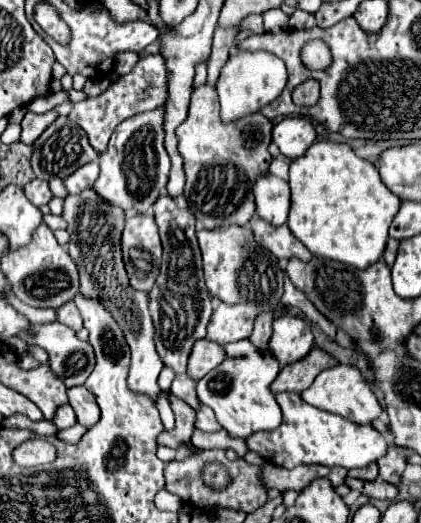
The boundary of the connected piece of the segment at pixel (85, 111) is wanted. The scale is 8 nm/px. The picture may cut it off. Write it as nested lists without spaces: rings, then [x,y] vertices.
[[[149,54],[141,58],[141,62],[131,70],[131,74],[121,76],[119,82],[111,84],[103,94],[95,98],[88,98],[81,102],[75,102],[71,108],[71,120],[77,120],[77,124],[87,132],[91,146],[97,152],[103,152],[107,148],[107,142],[115,130],[115,126],[135,114],[141,114],[145,110],[153,110],[167,102],[167,68],[161,54]]]

